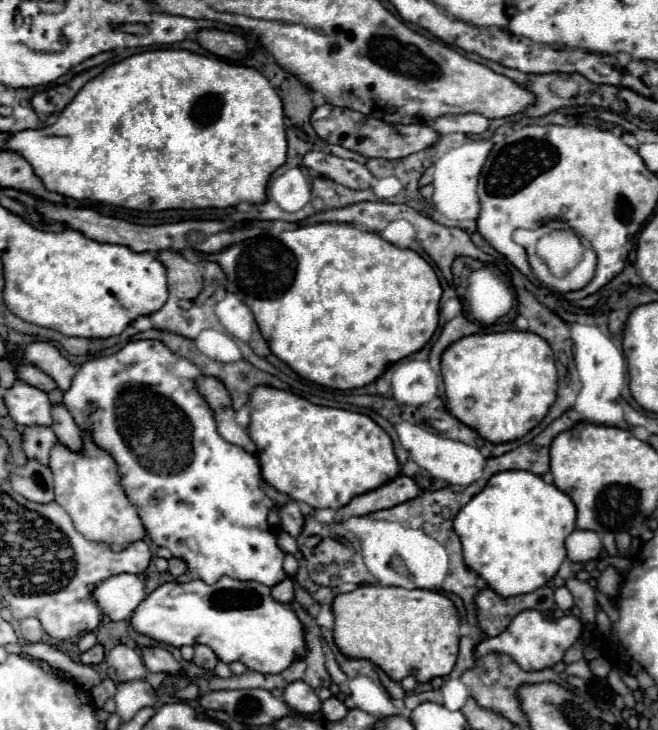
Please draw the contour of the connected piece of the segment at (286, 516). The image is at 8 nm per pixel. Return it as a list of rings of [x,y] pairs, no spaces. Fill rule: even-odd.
[[[295,500],[287,502],[287,504],[281,508],[279,516],[281,516],[281,528],[283,528],[285,532],[289,532],[293,538],[297,538],[297,536],[301,534],[301,530],[303,530],[303,524],[305,524],[305,516],[301,514],[299,504],[297,504]]]

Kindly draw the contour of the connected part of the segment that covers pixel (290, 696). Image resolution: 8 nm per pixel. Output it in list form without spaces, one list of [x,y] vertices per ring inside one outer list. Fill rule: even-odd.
[[[297,680],[285,688],[283,700],[287,702],[289,708],[293,708],[301,714],[313,714],[313,712],[321,710],[321,700],[317,698],[315,690],[309,688],[309,684],[305,684],[301,680]]]

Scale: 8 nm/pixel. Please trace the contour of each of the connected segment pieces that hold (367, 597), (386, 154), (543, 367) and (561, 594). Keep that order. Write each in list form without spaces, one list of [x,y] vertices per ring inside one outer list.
[[[359,586],[353,592],[337,594],[333,600],[333,640],[343,656],[359,660],[371,660],[379,666],[391,680],[401,682],[405,676],[413,676],[417,682],[429,682],[437,676],[447,676],[457,660],[459,648],[459,612],[453,602],[441,594],[431,590],[407,590],[399,586]]]
[[[331,104],[319,106],[311,116],[311,124],[313,124],[315,132],[331,144],[339,144],[347,150],[359,152],[359,154],[369,156],[369,158],[387,158],[387,160],[405,158],[413,152],[425,150],[431,144],[435,144],[435,140],[439,138],[439,134],[427,124],[409,124],[409,126],[385,124],[383,120],[377,120],[373,116],[365,116],[357,110],[337,108],[337,106],[331,106]]]
[[[507,330],[471,334],[453,342],[441,356],[447,408],[489,442],[513,442],[535,428],[557,394],[555,356],[547,340],[533,332]]]
[[[561,586],[561,588],[555,590],[555,604],[557,604],[563,612],[567,612],[567,610],[573,608],[573,596],[571,596],[571,592],[569,592],[565,586]]]

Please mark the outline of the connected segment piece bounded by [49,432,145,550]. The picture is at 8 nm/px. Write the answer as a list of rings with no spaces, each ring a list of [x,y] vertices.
[[[83,432],[85,448],[71,452],[63,444],[55,444],[51,450],[49,468],[55,480],[55,502],[59,502],[71,516],[77,532],[93,542],[107,542],[115,550],[145,538],[145,528],[135,506],[119,486],[119,474],[115,460],[91,442],[91,436]]]

